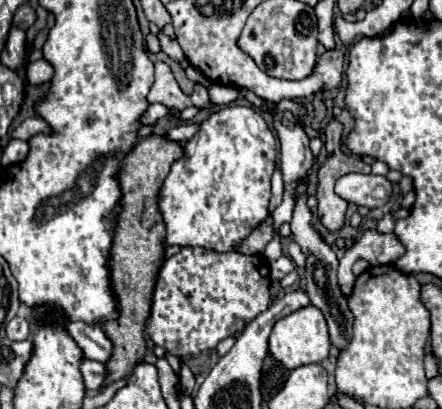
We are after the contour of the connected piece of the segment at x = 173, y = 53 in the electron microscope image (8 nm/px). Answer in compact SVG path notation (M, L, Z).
M158 34L158 38L160 38L160 44L162 44L162 52L164 54L168 54L172 60L176 60L176 62L184 62L186 60L186 56L184 56L184 52L182 52L182 48L178 46L178 42L174 40L174 38L168 38L166 34Z

